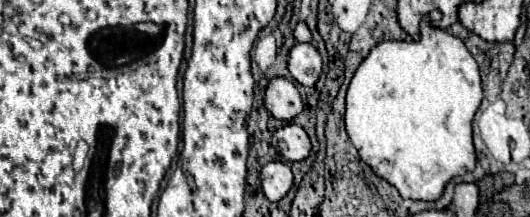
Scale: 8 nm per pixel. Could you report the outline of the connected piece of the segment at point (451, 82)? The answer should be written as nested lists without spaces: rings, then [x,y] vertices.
[[[424,17],[420,41],[382,41],[356,69],[346,93],[346,131],[358,155],[372,171],[394,185],[404,199],[436,201],[450,179],[474,171],[476,153],[472,143],[472,121],[482,101],[478,63],[466,45],[444,29],[436,29]]]

